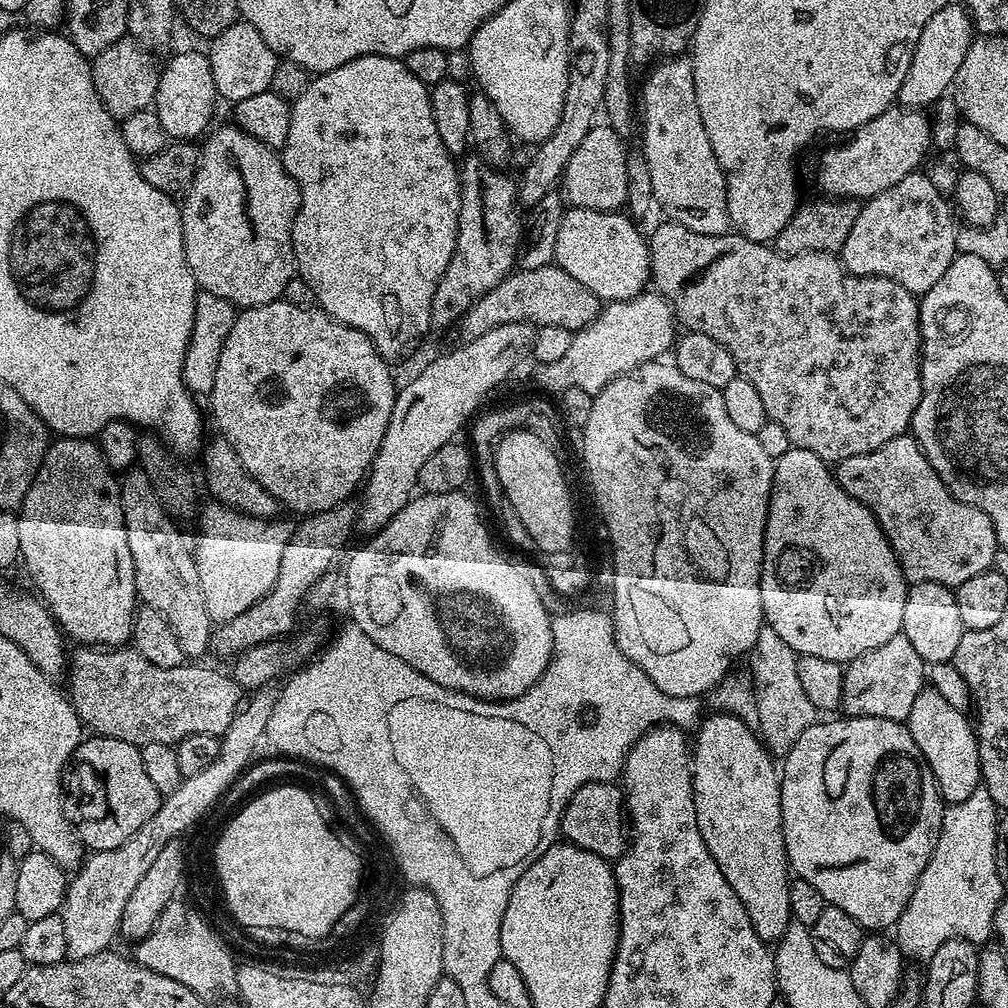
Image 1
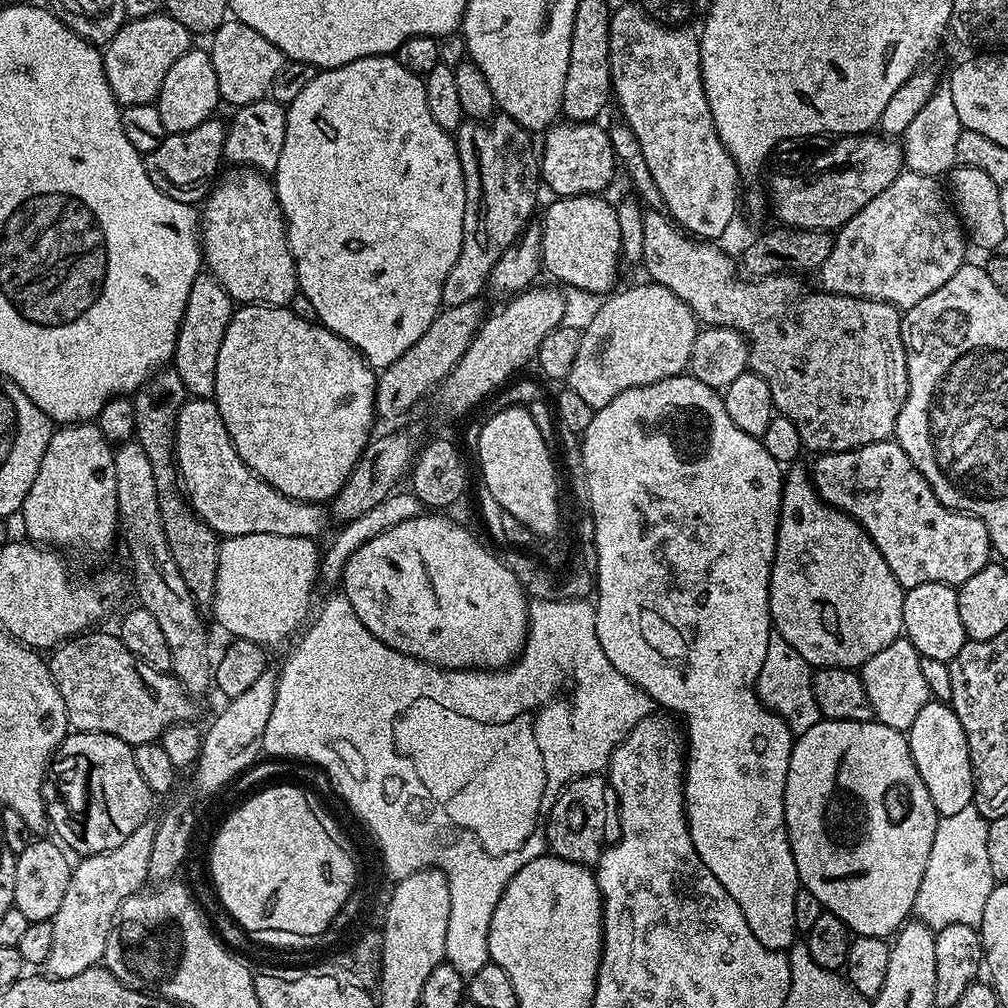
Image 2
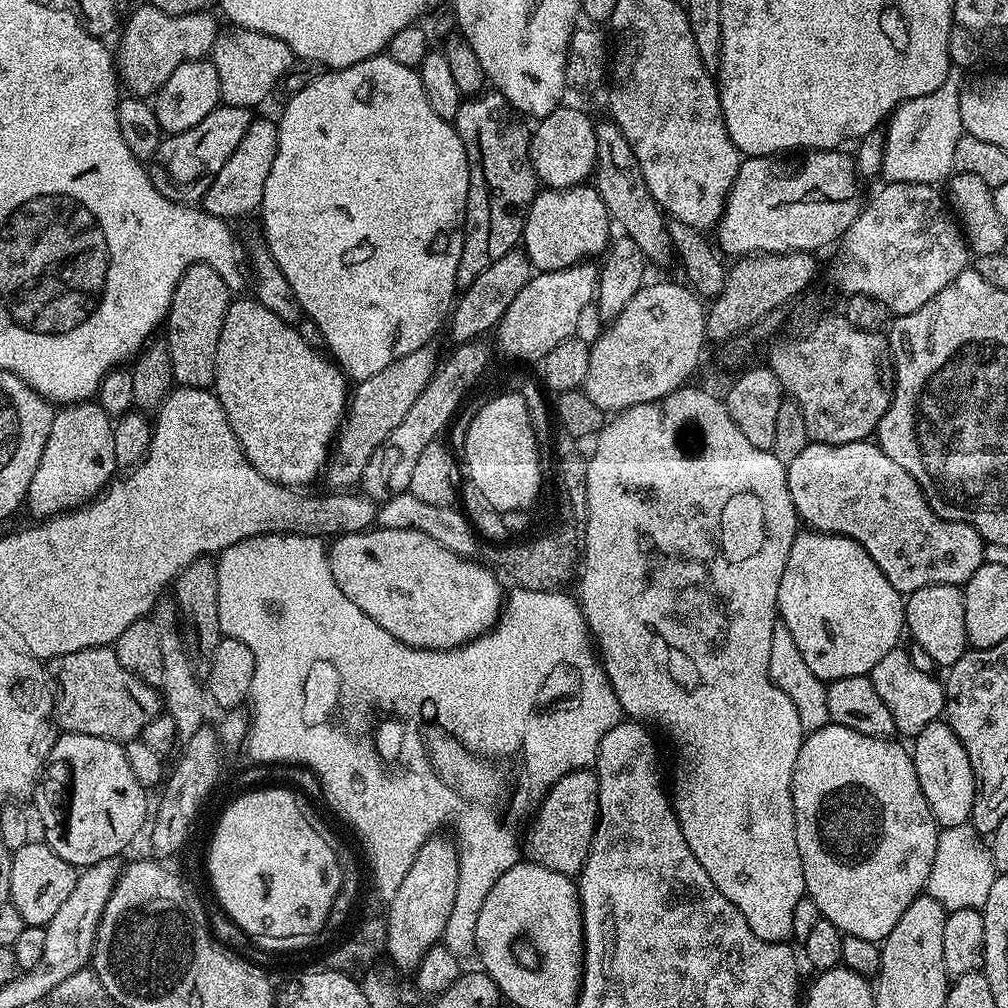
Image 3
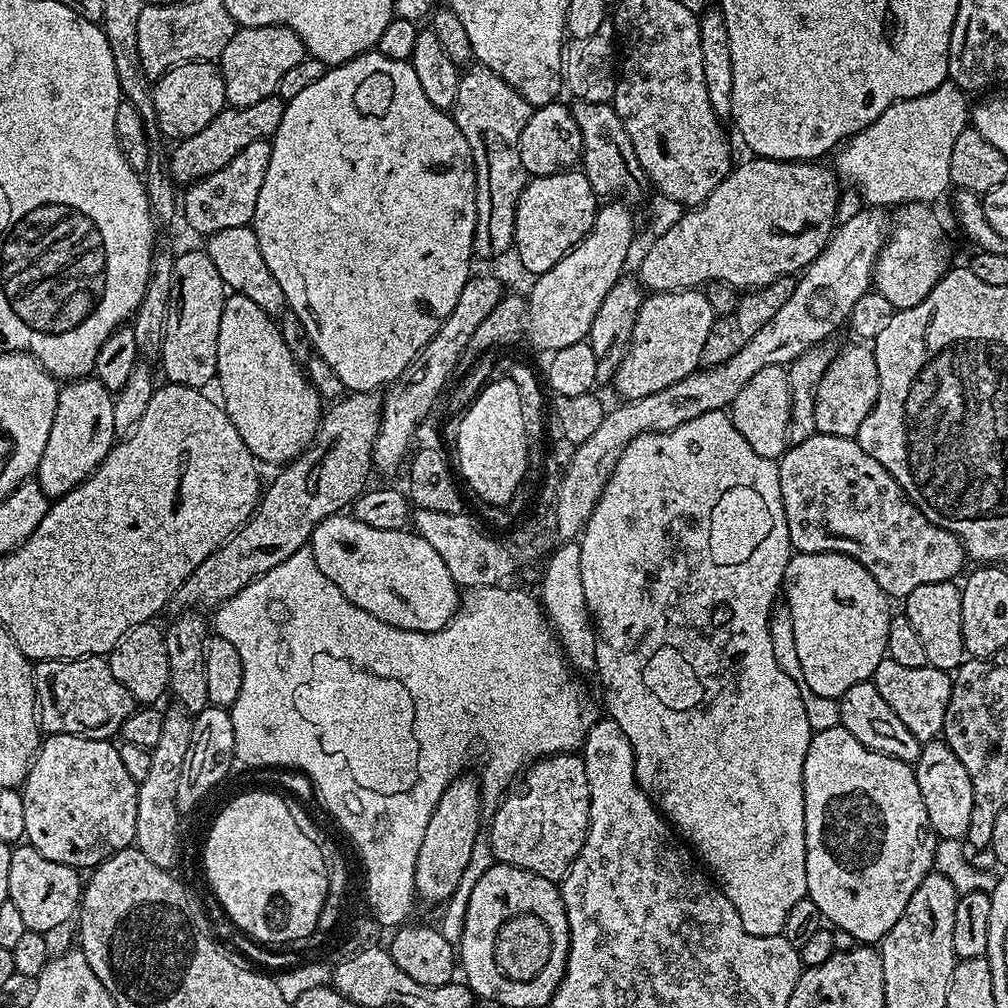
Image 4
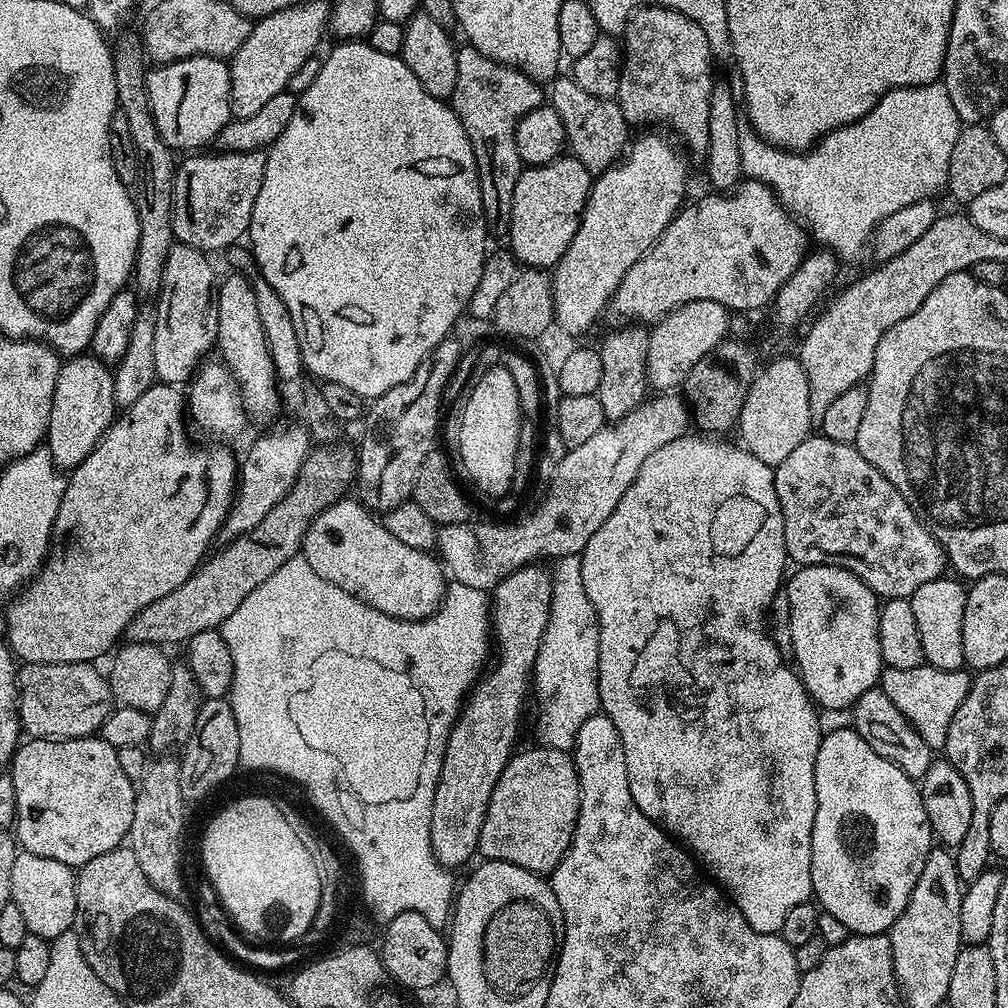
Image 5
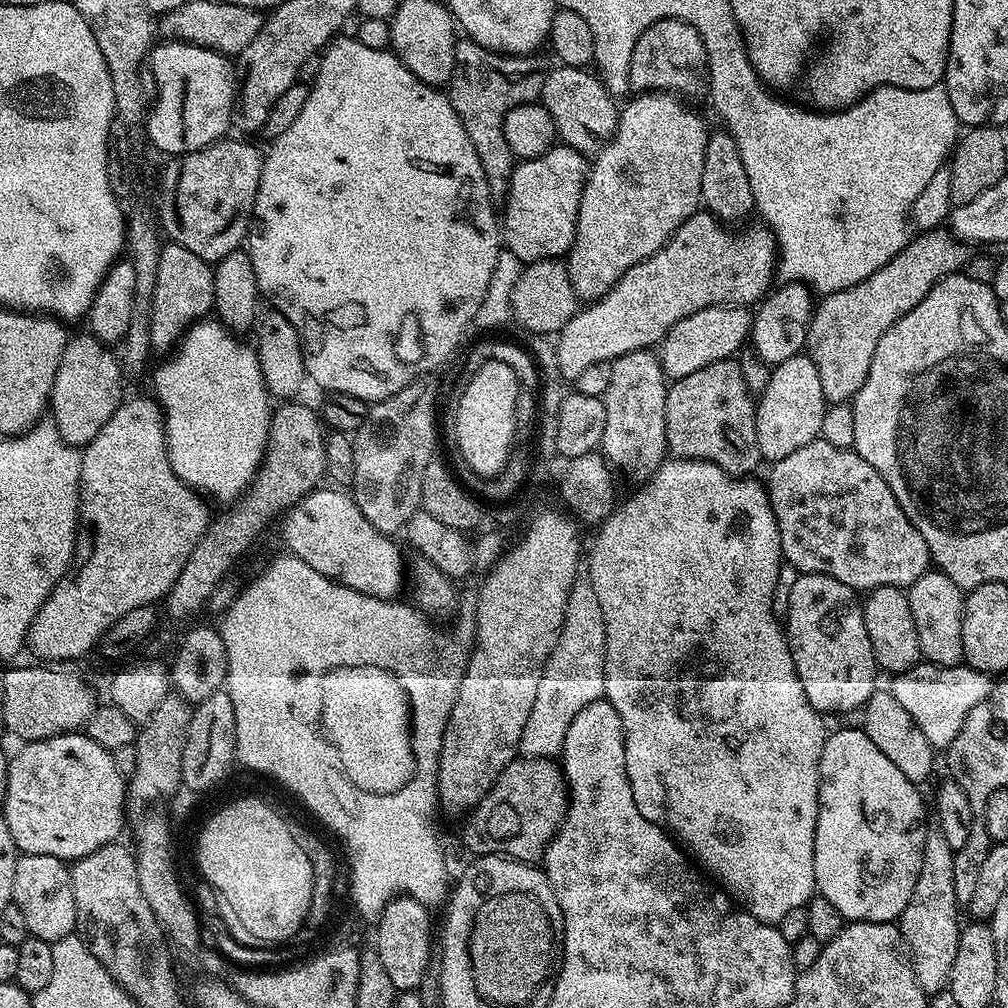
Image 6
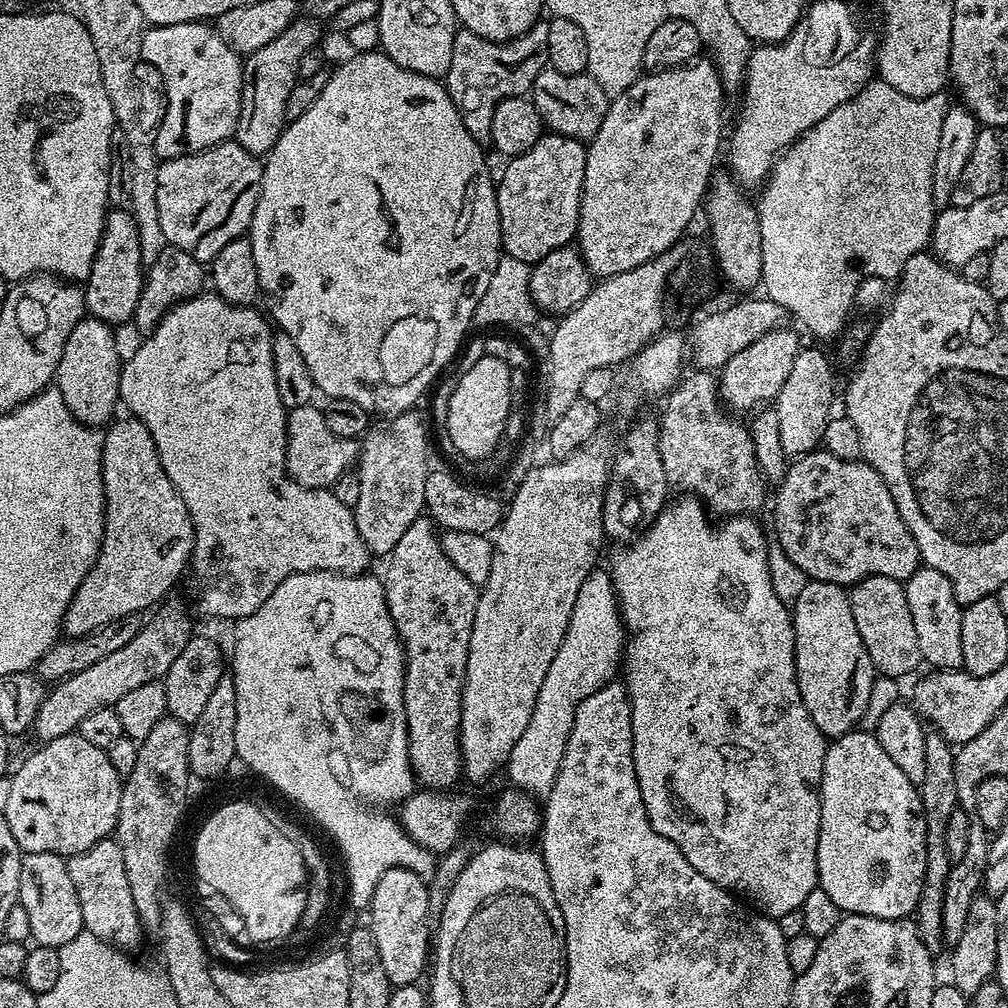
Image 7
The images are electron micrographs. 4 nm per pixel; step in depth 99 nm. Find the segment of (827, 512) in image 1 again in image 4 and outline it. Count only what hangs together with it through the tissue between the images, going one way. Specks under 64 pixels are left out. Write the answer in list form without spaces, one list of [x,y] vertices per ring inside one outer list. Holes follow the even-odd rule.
[[[796,552],[788,559],[782,596],[789,604],[790,618],[794,622],[795,649],[802,664],[802,684],[807,691],[839,701],[850,686],[858,686],[863,680],[871,681],[874,670],[878,670],[878,662],[886,659],[886,634],[890,634],[888,623],[892,621],[894,609],[888,605],[890,597],[874,582],[874,574],[870,574],[862,562],[837,552]]]

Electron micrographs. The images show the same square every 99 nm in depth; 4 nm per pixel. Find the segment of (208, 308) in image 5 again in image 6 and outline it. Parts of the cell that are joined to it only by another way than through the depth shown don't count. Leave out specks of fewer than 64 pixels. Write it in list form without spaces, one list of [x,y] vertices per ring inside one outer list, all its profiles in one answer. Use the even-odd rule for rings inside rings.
[[[165,243],[158,258],[158,278],[154,282],[150,342],[153,353],[168,354],[187,335],[193,325],[200,323],[215,309],[214,268],[209,261],[186,250],[186,246]]]

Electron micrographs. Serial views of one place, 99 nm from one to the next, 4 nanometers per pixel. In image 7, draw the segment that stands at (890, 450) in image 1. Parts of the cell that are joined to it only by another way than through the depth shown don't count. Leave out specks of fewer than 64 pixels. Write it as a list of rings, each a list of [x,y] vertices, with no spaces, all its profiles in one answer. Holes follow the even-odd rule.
[[[817,450],[808,452],[805,456],[795,457],[789,463],[784,476],[778,481],[776,492],[776,510],[774,510],[775,543],[786,552],[786,556],[798,566],[799,570],[805,572],[808,580],[821,580],[822,582],[830,582],[841,586],[851,586],[857,584],[858,581],[864,580],[867,576],[885,576],[886,578],[894,578],[898,581],[909,580],[916,573],[916,569],[921,567],[920,551],[914,542],[914,538],[910,534],[910,530],[906,526],[906,522],[902,522],[902,514],[898,514],[898,506],[894,506],[894,498],[890,494],[890,490],[886,486],[886,482],[882,482],[882,478],[870,465],[860,460],[843,460],[842,458],[834,458],[834,454]]]

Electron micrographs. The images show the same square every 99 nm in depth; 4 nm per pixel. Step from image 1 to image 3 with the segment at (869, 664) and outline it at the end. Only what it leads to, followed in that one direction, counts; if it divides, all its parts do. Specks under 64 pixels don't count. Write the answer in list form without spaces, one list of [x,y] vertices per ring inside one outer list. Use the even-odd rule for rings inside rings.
[[[898,646],[874,666],[870,673],[874,682],[874,690],[878,690],[882,702],[886,702],[887,708],[896,723],[897,733],[902,737],[914,738],[918,733],[928,726],[930,722],[941,719],[944,714],[944,685],[930,672],[918,670],[914,662],[910,662],[907,651]]]

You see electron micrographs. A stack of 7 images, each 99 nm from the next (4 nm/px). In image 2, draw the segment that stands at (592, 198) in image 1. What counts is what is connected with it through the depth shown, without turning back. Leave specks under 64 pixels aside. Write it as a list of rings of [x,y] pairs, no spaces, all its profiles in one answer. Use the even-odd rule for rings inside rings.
[[[561,123],[561,128],[553,126],[543,133],[544,153],[538,156],[542,184],[549,188],[553,197],[594,196],[603,193],[604,187],[618,172],[615,152],[608,137],[608,129],[603,123],[586,124]]]

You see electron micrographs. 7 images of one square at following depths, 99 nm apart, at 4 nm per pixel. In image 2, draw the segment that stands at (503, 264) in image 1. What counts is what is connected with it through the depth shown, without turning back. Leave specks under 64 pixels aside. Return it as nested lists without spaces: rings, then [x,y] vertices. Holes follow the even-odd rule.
[[[503,114],[483,122],[465,122],[454,133],[464,171],[466,218],[458,262],[454,262],[442,286],[442,301],[449,308],[477,299],[480,291],[488,288],[494,262],[506,254],[506,246],[516,241],[533,219],[536,184],[538,188],[541,175],[537,153],[532,153],[528,145],[529,136],[527,128]]]

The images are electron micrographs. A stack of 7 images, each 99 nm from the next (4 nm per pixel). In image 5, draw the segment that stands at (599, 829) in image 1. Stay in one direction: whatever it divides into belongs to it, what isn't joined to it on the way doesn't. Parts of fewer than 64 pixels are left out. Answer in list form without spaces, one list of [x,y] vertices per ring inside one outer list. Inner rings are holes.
[[[541,746],[533,747],[526,749],[525,752],[517,751],[512,759],[509,760],[508,765],[502,770],[502,774],[494,786],[494,794],[490,794],[486,818],[482,822],[482,830],[480,831],[480,847],[478,852],[484,860],[505,860],[514,866],[522,866],[526,870],[537,874],[551,874],[562,862],[562,858],[567,854],[568,848],[571,846],[572,839],[574,838],[574,830],[576,829],[578,814],[580,813],[580,779],[578,778],[576,761],[571,751]]]

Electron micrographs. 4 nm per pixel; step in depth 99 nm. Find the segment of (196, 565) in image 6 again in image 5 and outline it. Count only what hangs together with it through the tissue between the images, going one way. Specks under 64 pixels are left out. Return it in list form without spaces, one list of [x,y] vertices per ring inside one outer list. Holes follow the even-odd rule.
[[[300,422],[280,424],[273,432],[258,437],[249,446],[244,460],[242,456],[239,461],[236,497],[232,500],[224,525],[220,527],[219,539],[224,542],[236,540],[242,534],[254,530],[254,526],[258,526],[258,522],[262,522],[262,518],[266,518],[266,514],[270,514],[270,510],[274,510],[274,506],[278,506],[278,502],[286,498],[302,470],[309,451],[309,431]]]

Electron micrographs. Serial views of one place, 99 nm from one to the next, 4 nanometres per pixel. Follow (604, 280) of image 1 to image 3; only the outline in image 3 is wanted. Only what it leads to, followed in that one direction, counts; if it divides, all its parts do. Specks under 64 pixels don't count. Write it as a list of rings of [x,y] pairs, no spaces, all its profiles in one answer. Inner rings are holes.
[[[587,183],[576,184],[573,188],[545,187],[537,191],[528,211],[522,250],[537,273],[557,272],[559,268],[599,257],[610,243],[612,228],[614,232],[613,221],[595,187]]]

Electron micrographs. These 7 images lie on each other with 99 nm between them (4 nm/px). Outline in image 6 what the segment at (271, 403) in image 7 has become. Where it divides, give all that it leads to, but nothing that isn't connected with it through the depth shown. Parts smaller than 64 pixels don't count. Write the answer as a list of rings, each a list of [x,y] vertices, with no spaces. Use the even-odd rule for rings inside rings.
[[[205,318],[189,329],[172,355],[161,359],[164,361],[152,376],[151,395],[164,412],[164,433],[174,474],[189,488],[213,501],[216,499],[223,506],[239,500],[256,477],[268,448],[274,411],[255,347],[249,341],[248,344],[232,329],[224,327],[219,319]],[[323,488],[311,492],[283,513],[284,544],[288,547],[285,549],[306,562],[306,566],[314,566],[318,574],[350,586],[350,590],[383,600],[397,599],[400,587],[403,589],[406,584],[406,560],[404,564],[399,546],[392,541],[395,539],[366,522],[366,514],[358,510],[355,495]]]

